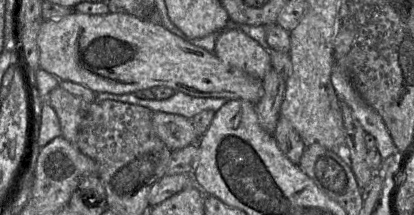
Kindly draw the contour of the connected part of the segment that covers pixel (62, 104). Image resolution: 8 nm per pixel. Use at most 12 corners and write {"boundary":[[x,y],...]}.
{"boundary":[[58,86],[47,103],[61,136],[76,144],[91,103]]}

